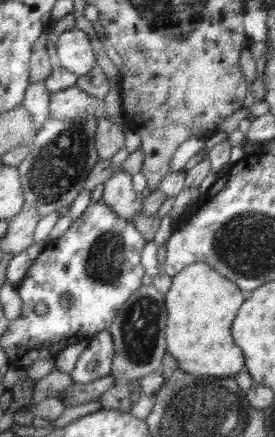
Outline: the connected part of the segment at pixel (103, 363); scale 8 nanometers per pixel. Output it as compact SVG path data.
M108 330L98 332L89 339L87 350L79 356L74 369L70 372L75 383L88 383L110 374L115 357L114 342Z

